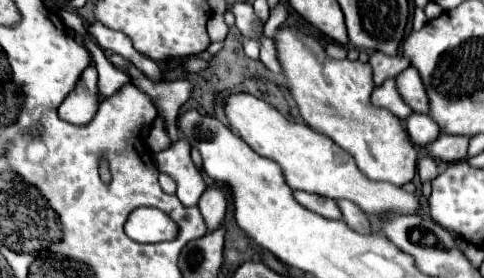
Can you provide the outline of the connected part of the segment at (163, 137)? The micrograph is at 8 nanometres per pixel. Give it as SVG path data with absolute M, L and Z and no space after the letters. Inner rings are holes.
M157 115L157 119L155 119L153 125L151 125L151 133L149 133L149 137L147 137L147 145L151 147L153 153L163 151L165 147L171 145L171 137L169 137L169 133L167 133L167 129L165 129L165 121L163 121L163 117L159 117L159 115Z

